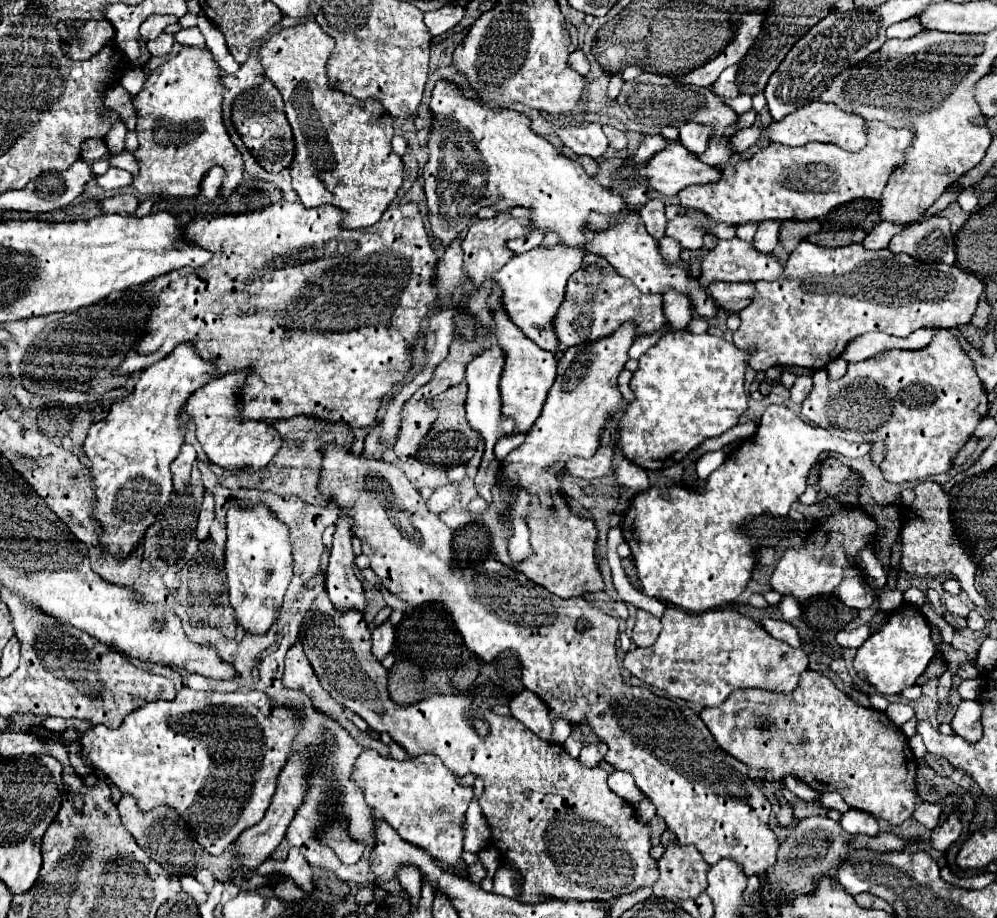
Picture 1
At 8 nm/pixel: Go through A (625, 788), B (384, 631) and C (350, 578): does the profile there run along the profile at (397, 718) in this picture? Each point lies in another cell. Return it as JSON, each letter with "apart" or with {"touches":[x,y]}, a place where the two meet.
{"A":{"touches":[616,793]},"B":{"touches":[371,647]},"C":{"touches":[336,607]}}

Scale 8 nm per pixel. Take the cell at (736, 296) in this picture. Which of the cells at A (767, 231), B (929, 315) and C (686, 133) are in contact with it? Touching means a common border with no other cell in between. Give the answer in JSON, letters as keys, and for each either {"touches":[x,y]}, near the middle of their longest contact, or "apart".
{"A":"apart","B":{"touches":[747,306]},"C":"apart"}

